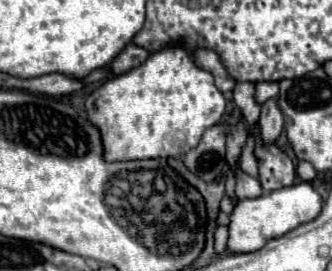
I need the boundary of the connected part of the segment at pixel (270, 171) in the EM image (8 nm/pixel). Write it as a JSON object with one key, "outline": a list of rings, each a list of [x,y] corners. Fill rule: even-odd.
{"outline":[[[257,136],[255,156],[259,162],[259,180],[265,192],[273,192],[277,190],[277,186],[295,184],[295,166],[291,158],[275,144],[265,146]]]}

